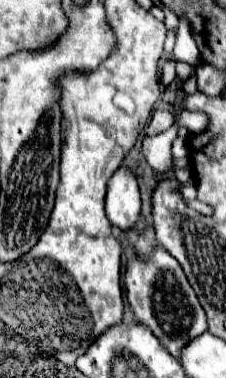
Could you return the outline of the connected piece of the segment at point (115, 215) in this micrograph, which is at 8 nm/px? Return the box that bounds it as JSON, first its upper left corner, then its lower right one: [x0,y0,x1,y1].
[106,166,140,230]

